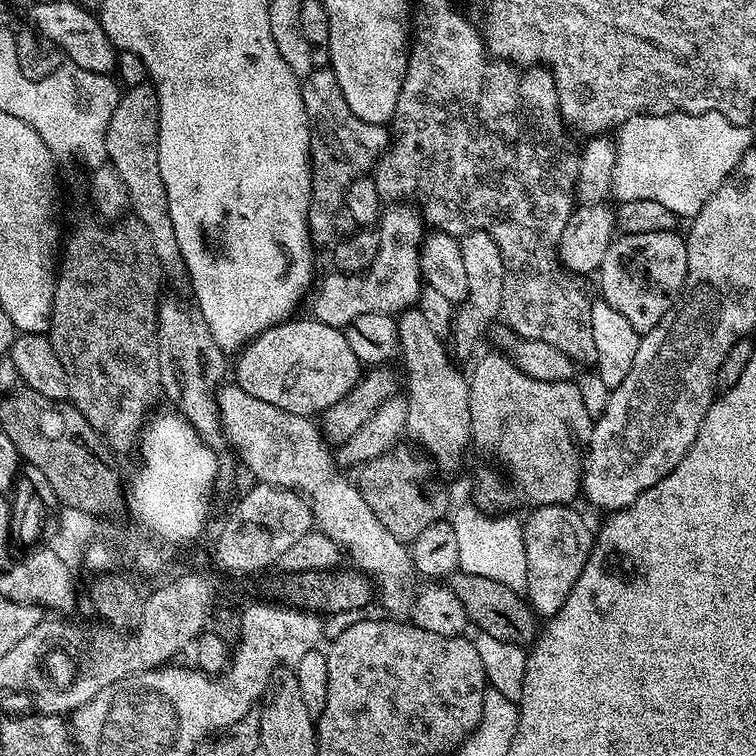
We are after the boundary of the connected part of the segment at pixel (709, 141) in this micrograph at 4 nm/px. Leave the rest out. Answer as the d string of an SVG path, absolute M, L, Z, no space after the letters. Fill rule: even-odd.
M714 112L672 113L670 115L635 115L615 131L609 191L619 203L654 201L661 203L678 218L691 218L708 201L719 184L728 179L738 163L738 157L749 147L752 136L747 127L731 124Z

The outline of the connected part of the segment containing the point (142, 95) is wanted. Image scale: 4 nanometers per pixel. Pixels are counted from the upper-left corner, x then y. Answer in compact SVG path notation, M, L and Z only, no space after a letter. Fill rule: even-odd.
M150 82L126 88L110 116L106 130L107 161L117 172L127 188L128 205L133 217L146 226L150 234L156 260L165 270L181 269L183 260L178 240L174 235L174 224L170 217L166 188L158 167L157 130L160 117L160 100L156 88Z

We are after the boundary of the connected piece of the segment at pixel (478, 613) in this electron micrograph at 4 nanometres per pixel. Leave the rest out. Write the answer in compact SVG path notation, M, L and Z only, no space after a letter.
M457 571L451 577L450 587L465 607L469 625L477 624L475 627L479 631L490 634L493 638L502 638L502 642L528 646L535 641L538 635L538 616L521 593L510 590L509 587L502 586L493 579L461 571Z

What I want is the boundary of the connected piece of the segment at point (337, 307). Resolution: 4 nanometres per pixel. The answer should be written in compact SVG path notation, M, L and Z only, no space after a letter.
M392 206L383 213L378 221L378 250L372 263L363 275L347 272L329 271L324 281L311 289L311 319L326 323L341 330L358 314L399 314L417 303L422 289L420 264L417 250L422 236L412 232L412 212L404 206Z

